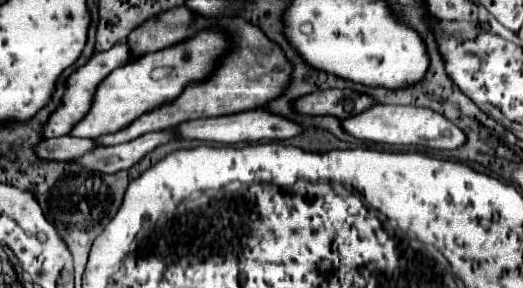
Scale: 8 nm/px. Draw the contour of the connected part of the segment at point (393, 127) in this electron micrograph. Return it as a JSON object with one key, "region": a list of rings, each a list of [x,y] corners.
{"region":[[[376,105],[356,117],[346,119],[344,129],[358,137],[376,143],[390,143],[390,145],[424,145],[430,149],[458,149],[466,143],[464,131],[460,131],[452,121],[444,115],[426,109],[426,107],[412,107],[412,105]]]}

